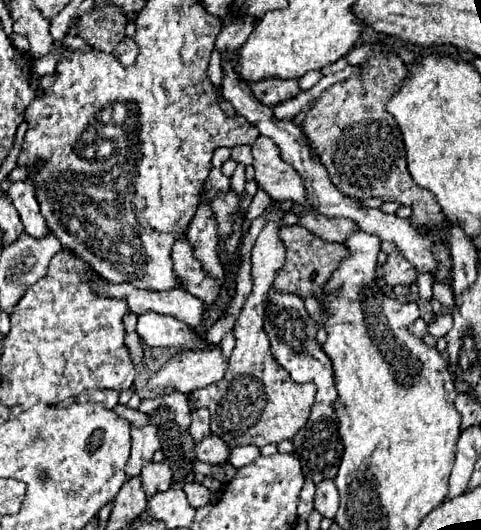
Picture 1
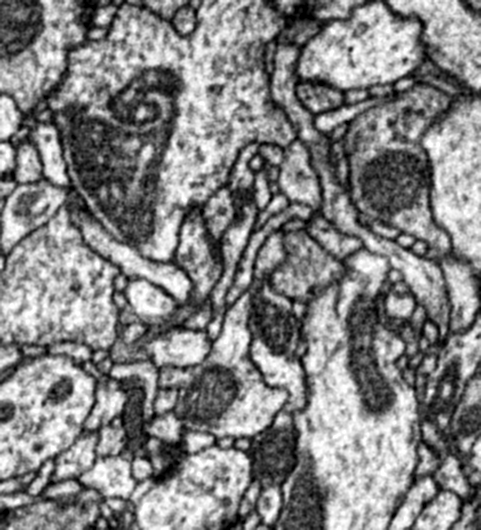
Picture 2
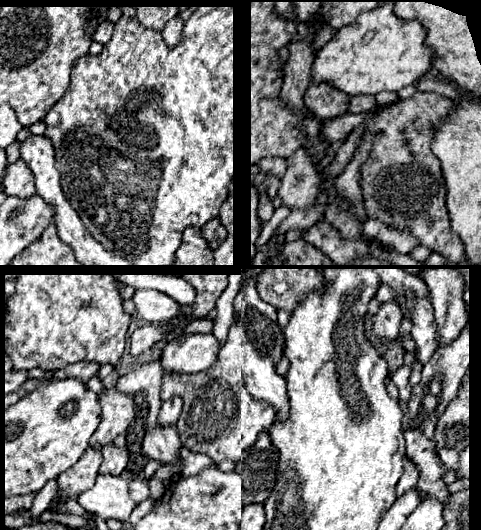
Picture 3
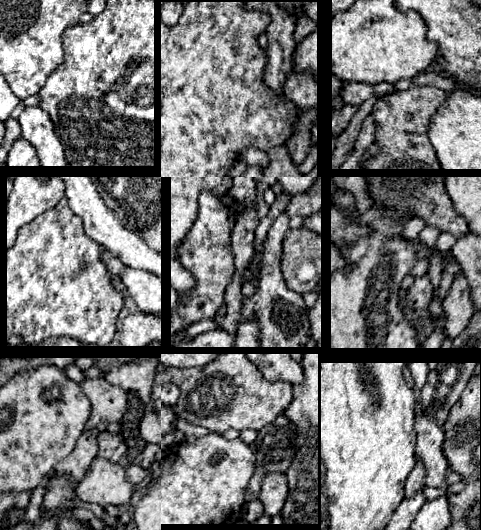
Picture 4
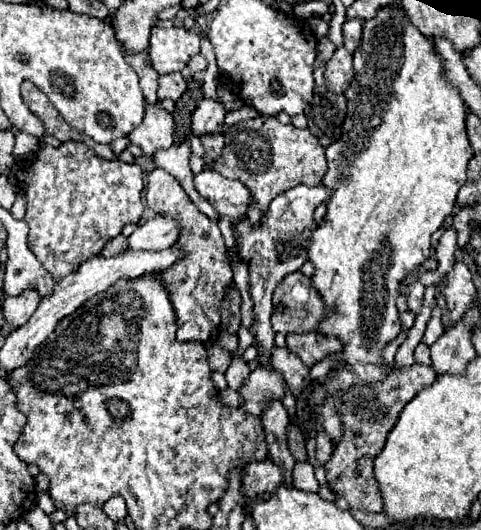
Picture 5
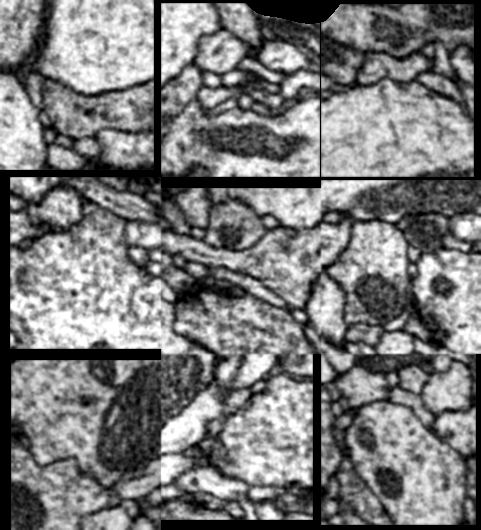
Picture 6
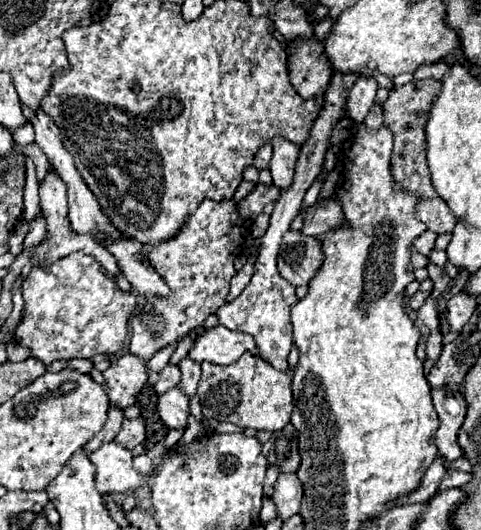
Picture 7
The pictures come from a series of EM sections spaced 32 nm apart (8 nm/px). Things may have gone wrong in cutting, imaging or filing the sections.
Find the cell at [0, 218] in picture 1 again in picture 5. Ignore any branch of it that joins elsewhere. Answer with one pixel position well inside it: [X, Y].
[18, 310]

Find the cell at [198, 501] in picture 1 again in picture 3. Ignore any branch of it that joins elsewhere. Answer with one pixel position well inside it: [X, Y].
[139, 490]

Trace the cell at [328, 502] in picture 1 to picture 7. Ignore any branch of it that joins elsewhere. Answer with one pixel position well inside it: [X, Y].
[289, 491]

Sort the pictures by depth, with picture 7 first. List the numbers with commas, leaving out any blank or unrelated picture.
7, 6, 5, 4, 3, 2, 1

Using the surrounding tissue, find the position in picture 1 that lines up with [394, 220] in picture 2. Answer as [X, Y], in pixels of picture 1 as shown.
[376, 191]

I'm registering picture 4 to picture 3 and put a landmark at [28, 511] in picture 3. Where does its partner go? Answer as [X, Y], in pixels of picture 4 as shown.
[25, 506]

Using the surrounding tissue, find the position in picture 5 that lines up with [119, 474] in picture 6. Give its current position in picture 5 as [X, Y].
[19, 369]

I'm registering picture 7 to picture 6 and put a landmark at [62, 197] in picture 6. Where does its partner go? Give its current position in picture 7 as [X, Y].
[325, 79]

